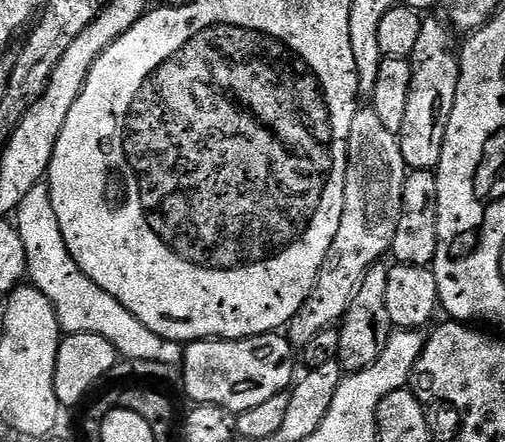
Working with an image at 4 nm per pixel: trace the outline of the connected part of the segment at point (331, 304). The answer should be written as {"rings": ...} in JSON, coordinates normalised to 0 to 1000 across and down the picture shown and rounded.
{"rings":[[[733,238],[709,244],[691,290],[687,321],[687,389],[683,391],[683,473],[675,482],[675,509],[667,509],[667,536],[651,554],[651,572],[628,618],[628,636],[604,672],[596,699],[580,708],[564,756],[578,785],[598,790],[628,753],[661,742],[677,724],[723,618],[752,593],[774,566],[778,536],[786,536],[786,509],[794,500],[798,430],[810,380],[794,355],[788,303],[762,292]]]}

